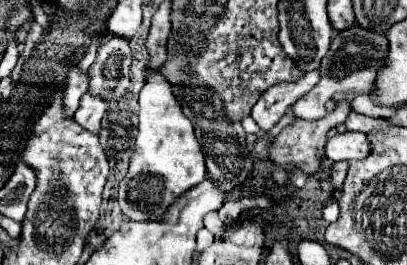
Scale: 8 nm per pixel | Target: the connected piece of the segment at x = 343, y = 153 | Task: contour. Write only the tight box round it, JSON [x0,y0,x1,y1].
[326,132,370,162]

